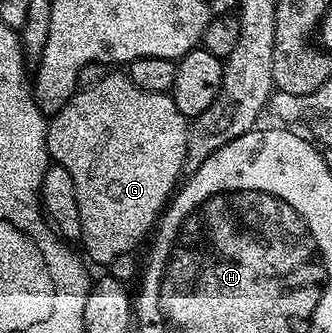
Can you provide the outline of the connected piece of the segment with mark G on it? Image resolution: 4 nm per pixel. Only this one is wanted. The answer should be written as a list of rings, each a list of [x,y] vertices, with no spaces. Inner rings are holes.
[[[110,70],[107,72],[110,73],[107,76],[100,77],[95,84],[88,85],[86,89],[83,87],[81,90],[75,91],[71,100],[56,115],[49,117],[46,129],[46,151],[49,152],[51,161],[60,165],[64,170],[68,170],[68,174],[72,174],[72,182],[76,186],[76,202],[80,206],[80,226],[82,227],[81,247],[86,247],[87,253],[85,252],[85,255],[87,257],[90,255],[98,264],[110,264],[113,260],[118,260],[121,256],[128,255],[146,235],[149,237],[155,231],[160,215],[167,207],[168,201],[183,177],[182,167],[186,161],[188,134],[191,126],[191,121],[188,117],[180,114],[173,95],[165,92],[140,90],[140,86],[133,84],[125,71]]]

